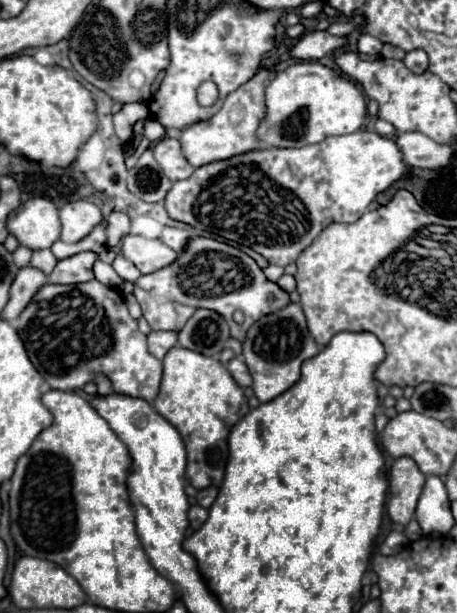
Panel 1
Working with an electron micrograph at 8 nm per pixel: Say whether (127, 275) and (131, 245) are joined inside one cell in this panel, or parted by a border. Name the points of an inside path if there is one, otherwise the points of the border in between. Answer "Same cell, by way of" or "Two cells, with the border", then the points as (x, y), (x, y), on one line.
Two cells, with the border (118, 253), (122, 254), (128, 261), (130, 261), (130, 263), (133, 263), (143, 274)

